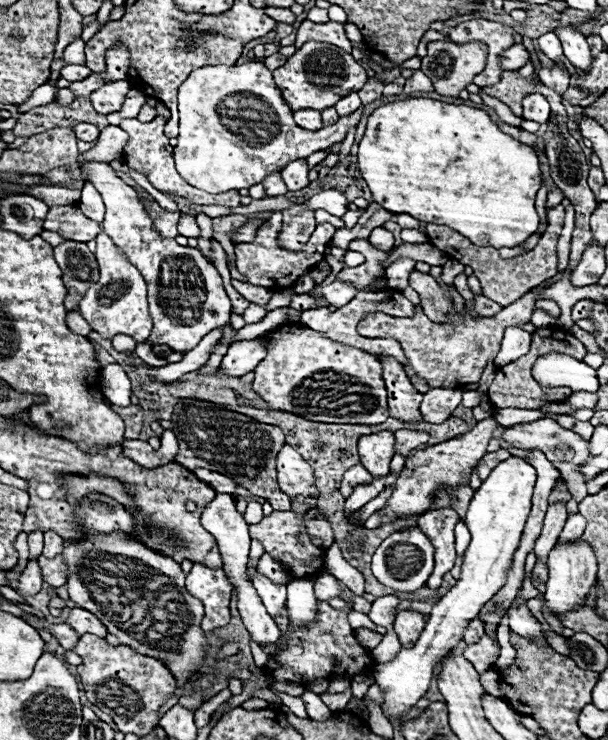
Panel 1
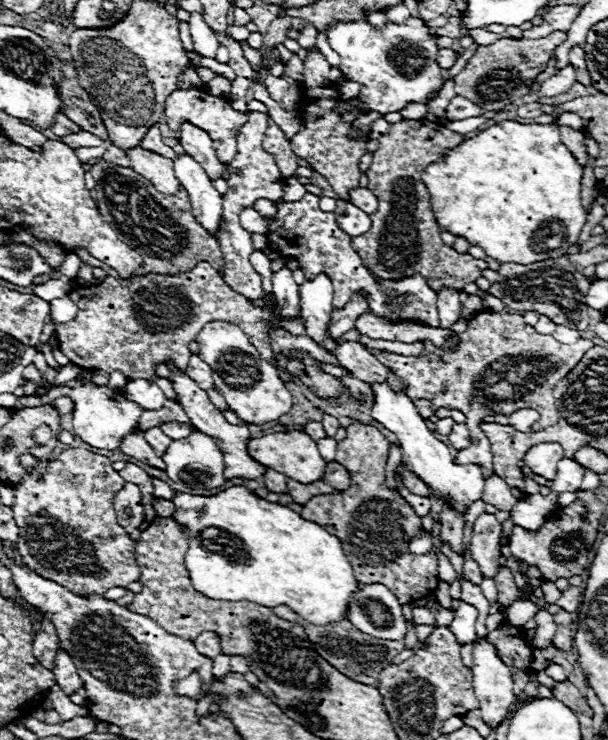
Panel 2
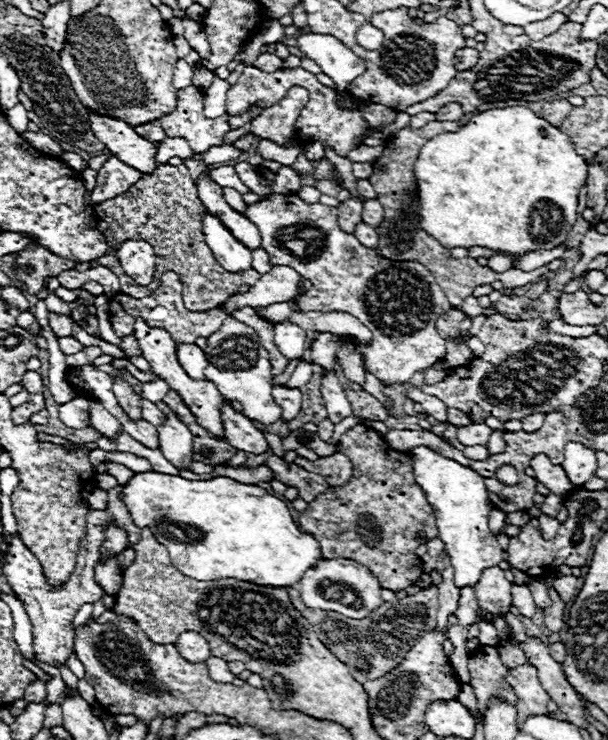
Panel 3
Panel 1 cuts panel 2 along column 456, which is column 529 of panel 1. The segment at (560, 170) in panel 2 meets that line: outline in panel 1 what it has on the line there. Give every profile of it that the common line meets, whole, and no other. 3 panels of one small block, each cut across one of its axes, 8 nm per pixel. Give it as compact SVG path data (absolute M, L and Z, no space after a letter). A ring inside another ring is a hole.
M406 98L406 100L396 100L390 104L384 104L368 116L366 132L364 132L364 138L358 148L358 166L360 166L362 178L366 180L370 192L372 192L372 200L378 202L382 208L386 208L394 214L410 214L412 218L426 222L426 224L448 226L454 232L460 232L470 242L474 242L476 246L514 248L520 242L524 242L530 234L534 234L538 228L538 212L534 206L534 198L536 198L538 190L542 188L542 180L540 180L540 164L538 164L536 150L530 148L528 144L522 144L522 142L514 140L512 136L504 134L484 110L478 110L472 106L454 106L454 104L446 104L446 102L432 100L432 98Z

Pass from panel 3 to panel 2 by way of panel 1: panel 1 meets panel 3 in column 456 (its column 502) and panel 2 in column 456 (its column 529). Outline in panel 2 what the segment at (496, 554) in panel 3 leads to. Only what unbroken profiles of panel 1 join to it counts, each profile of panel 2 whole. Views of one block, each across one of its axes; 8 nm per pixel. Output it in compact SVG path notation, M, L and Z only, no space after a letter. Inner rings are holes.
M372 384L374 390L374 404L372 404L372 418L378 420L382 426L398 434L398 444L402 448L402 464L414 472L434 496L446 500L456 514L466 514L466 510L482 498L484 492L484 476L478 466L474 464L454 464L450 448L436 440L434 434L428 430L426 420L416 412L416 406L406 394L394 394L388 384Z

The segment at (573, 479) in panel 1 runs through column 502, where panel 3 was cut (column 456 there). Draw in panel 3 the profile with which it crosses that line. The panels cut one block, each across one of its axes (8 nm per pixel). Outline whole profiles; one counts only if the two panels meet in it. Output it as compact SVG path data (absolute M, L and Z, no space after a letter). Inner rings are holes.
M468 424L458 428L456 440L464 446L484 446L490 438L492 430L486 424Z

